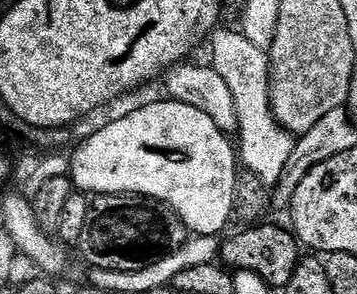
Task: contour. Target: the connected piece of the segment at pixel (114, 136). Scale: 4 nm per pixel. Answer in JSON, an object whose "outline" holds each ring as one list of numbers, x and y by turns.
{"outline":[[169,98,161,99,92,133,75,150,74,161,68,169,73,187,79,193,93,194,95,197,150,196,167,204,195,236,218,236,225,233,226,223,231,223,234,215,234,195,240,171,235,145,231,137,220,131,216,122,208,118,208,114,204,114,204,110,196,110,196,106,181,104]]}

